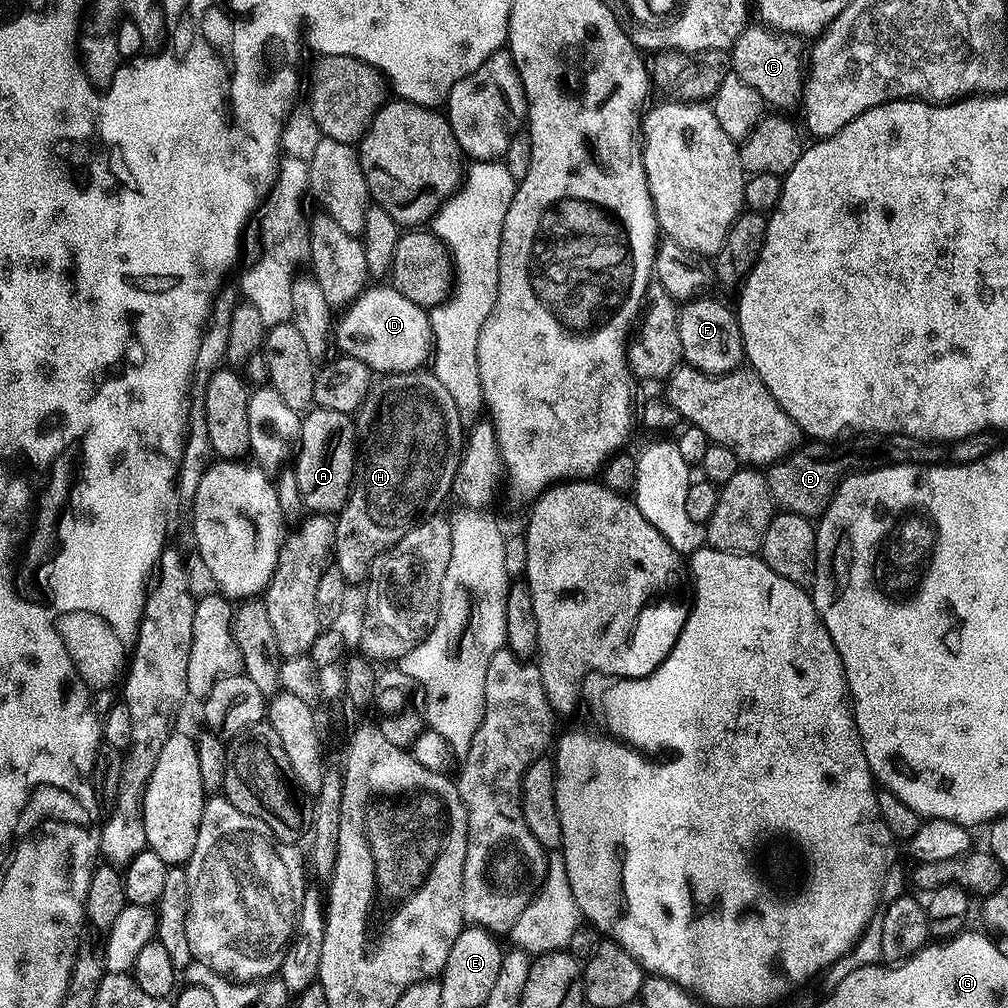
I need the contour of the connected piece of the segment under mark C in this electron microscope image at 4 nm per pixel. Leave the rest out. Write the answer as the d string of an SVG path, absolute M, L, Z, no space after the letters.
M760 22L754 24L745 27L744 33L732 43L731 71L742 78L746 86L754 86L754 90L762 94L765 105L774 104L778 107L775 109L788 110L784 108L790 107L795 100L797 103L802 96L802 81L806 75L802 67L802 57L806 48L800 45L803 44L801 37L795 34L778 32Z

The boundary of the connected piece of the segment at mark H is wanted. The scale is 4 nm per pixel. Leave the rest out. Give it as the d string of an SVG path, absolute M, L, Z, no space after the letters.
M431 370L390 372L373 383L354 416L358 437L356 470L352 473L348 500L335 517L334 564L348 582L363 581L378 554L406 538L421 520L439 513L444 499L453 495L466 443L466 424L464 428L460 421L460 407Z

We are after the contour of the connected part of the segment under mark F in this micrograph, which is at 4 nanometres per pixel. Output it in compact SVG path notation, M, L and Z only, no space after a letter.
M711 295L697 296L679 305L678 338L682 338L683 363L711 376L734 372L745 363L744 343L736 313L720 300L711 300Z

